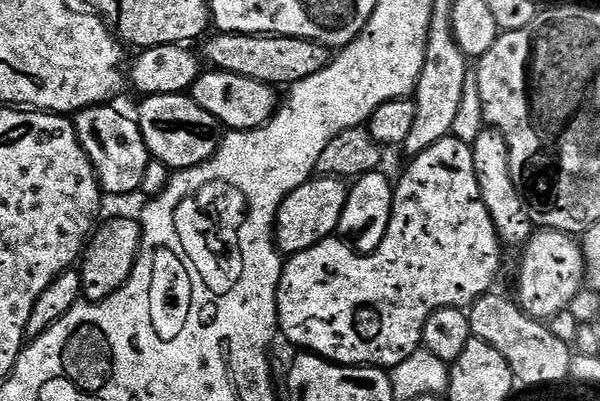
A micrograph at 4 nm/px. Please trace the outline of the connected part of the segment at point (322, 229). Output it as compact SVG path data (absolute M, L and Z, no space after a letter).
M313 176L298 188L294 188L294 192L290 192L286 200L282 200L276 213L274 237L281 255L291 256L306 252L314 248L314 244L333 237L339 231L349 189L349 183L345 179L323 176Z

